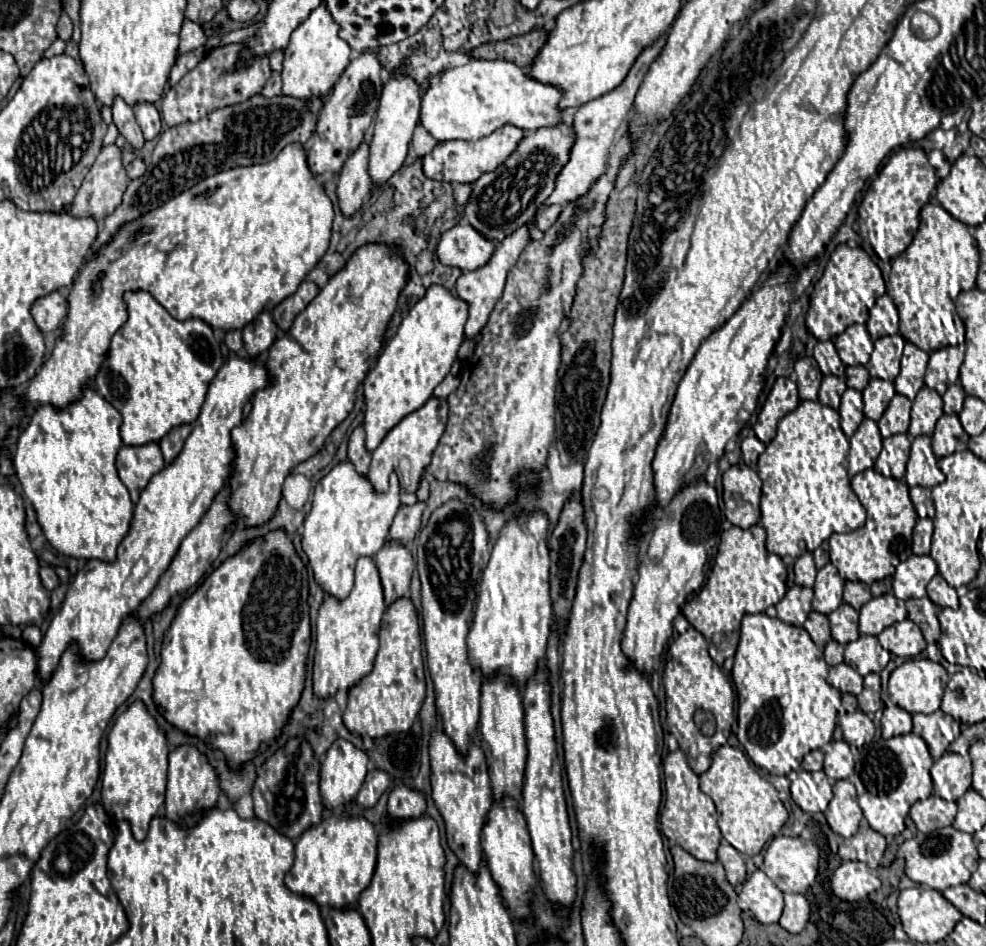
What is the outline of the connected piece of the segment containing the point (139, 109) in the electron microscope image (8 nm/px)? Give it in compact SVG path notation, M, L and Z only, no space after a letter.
M140 102L140 104L134 106L134 114L136 114L136 120L138 120L146 140L152 140L154 136L158 136L158 132L160 132L160 114L158 114L154 104Z

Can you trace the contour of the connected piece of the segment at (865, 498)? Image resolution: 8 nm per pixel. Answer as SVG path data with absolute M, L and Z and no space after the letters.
M872 468L852 478L852 490L866 508L868 518L866 524L858 530L830 536L830 562L838 568L838 574L844 580L860 580L872 584L892 576L896 566L912 554L912 530L918 514L908 496L908 486L902 480L882 476Z

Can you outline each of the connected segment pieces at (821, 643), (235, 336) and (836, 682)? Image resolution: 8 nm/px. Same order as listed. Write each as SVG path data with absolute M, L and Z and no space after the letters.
M812 610L808 614L808 620L804 622L804 628L806 628L806 632L810 634L810 638L814 640L814 644L818 648L824 648L826 642L832 638L830 636L830 622L828 622L826 614L820 614L820 612Z
M228 330L226 332L226 346L230 352L240 352L244 348L244 342L242 342L242 330Z
M836 664L828 672L828 682L840 692L850 692L858 696L862 692L862 676L848 664Z

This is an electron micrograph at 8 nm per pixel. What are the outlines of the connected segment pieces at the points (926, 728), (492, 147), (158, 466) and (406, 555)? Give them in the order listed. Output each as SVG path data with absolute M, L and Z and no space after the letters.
M940 709L931 714L915 713L912 718L912 732L926 740L934 760L938 760L960 734L960 724Z
M502 126L500 130L494 130L490 136L480 138L476 142L468 142L468 140L440 142L430 154L424 156L424 174L432 180L452 182L452 184L454 182L476 182L480 174L496 170L496 166L500 166L508 158L508 154L516 150L520 138L524 138L524 130L516 126Z
M148 442L148 446L122 446L116 456L118 476L130 492L132 502L136 504L140 492L146 488L150 478L166 466L160 446Z
M386 540L386 544L374 556L374 560L380 570L386 604L392 604L396 598L404 596L410 588L410 578L414 572L414 556L404 544L396 540Z

